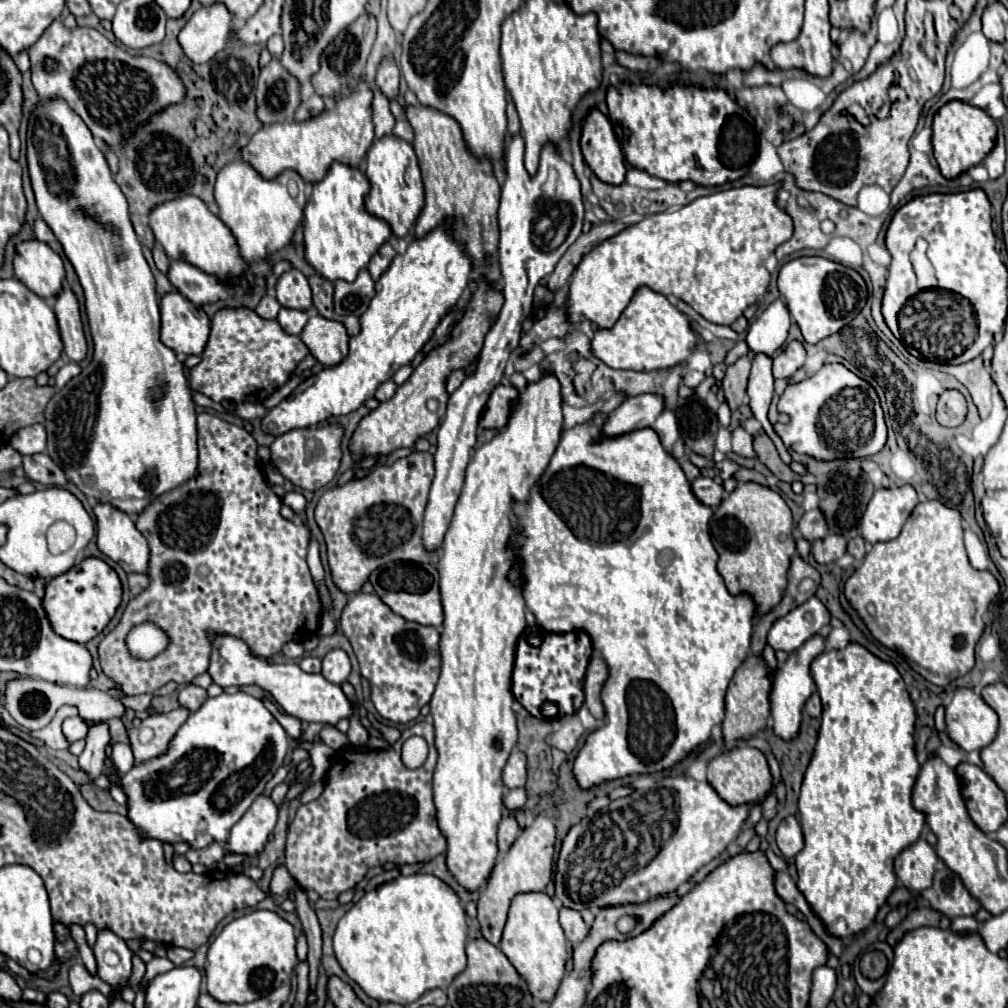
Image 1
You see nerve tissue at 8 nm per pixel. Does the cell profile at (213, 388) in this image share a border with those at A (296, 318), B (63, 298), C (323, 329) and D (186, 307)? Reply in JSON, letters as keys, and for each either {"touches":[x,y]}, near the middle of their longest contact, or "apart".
{"A":{"touches":[284,329]},"B":"apart","C":{"touches":[304,343]},"D":{"touches":[208,338]}}

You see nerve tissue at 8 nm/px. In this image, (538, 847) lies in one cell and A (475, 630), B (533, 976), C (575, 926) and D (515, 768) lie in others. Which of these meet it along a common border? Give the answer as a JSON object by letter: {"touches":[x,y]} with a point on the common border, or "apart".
{"A":{"touches":[490,874]},"B":{"touches":[509,906]},"C":"apart","D":"apart"}

